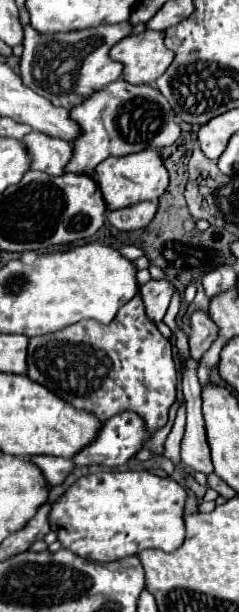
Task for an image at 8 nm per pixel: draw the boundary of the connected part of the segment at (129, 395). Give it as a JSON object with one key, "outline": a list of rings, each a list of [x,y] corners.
{"outline":[[[140,295],[132,297],[108,325],[88,319],[56,333],[32,337],[26,375],[72,407],[94,413],[100,421],[122,411],[138,413],[148,433],[156,433],[168,423],[168,409],[176,401],[172,345],[146,317]]]}

